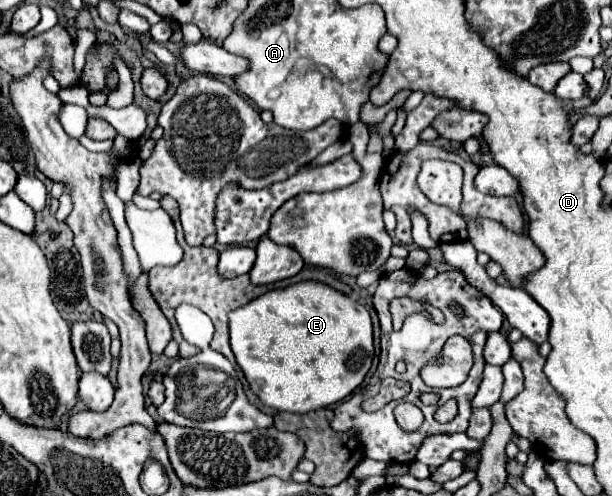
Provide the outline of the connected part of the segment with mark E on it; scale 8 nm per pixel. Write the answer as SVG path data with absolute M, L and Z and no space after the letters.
M305 280L281 290L271 290L229 314L231 350L257 398L279 412L305 414L347 398L365 378L373 362L371 316L355 298L335 288Z

